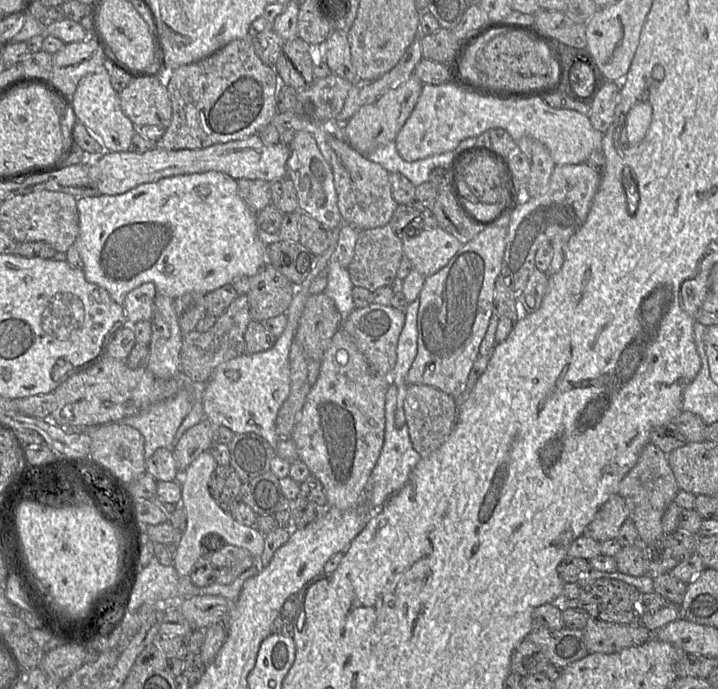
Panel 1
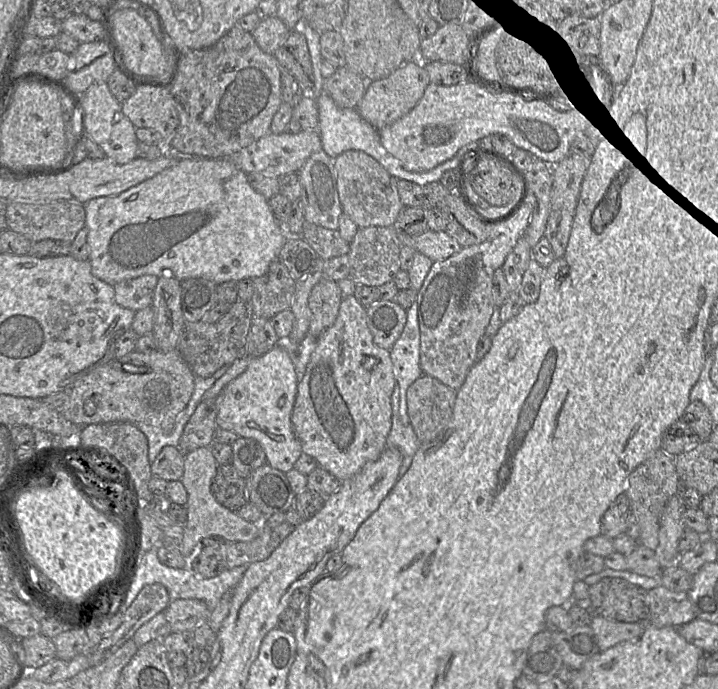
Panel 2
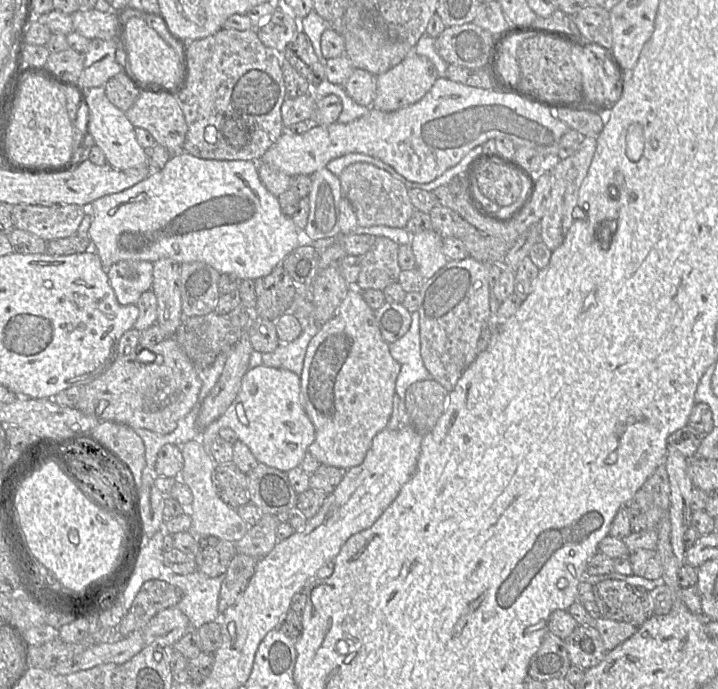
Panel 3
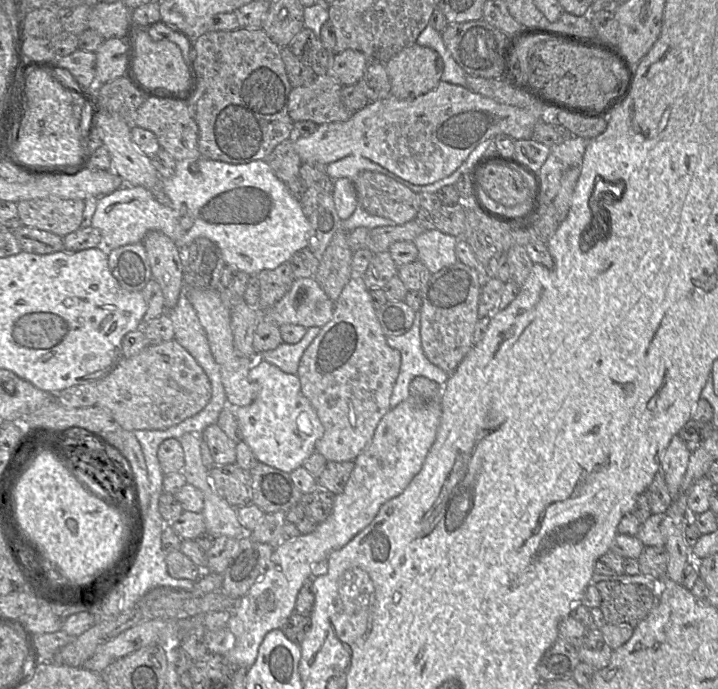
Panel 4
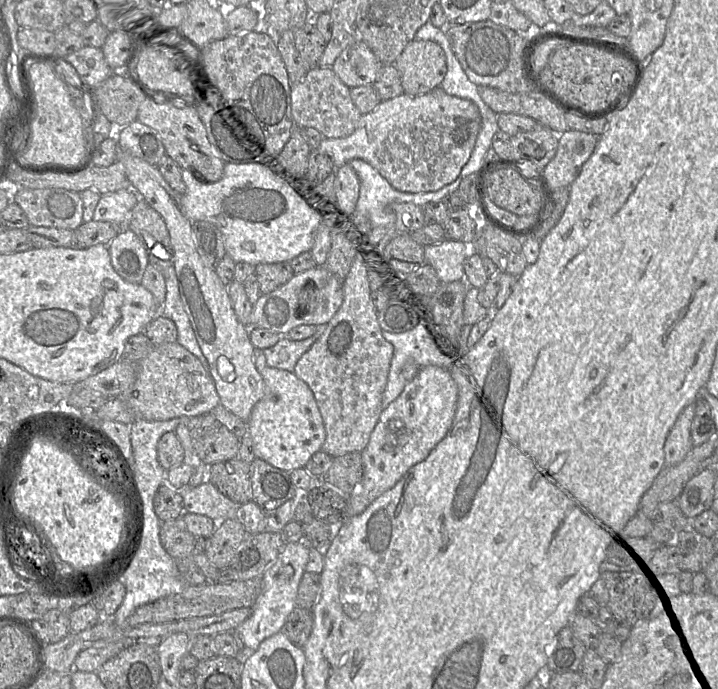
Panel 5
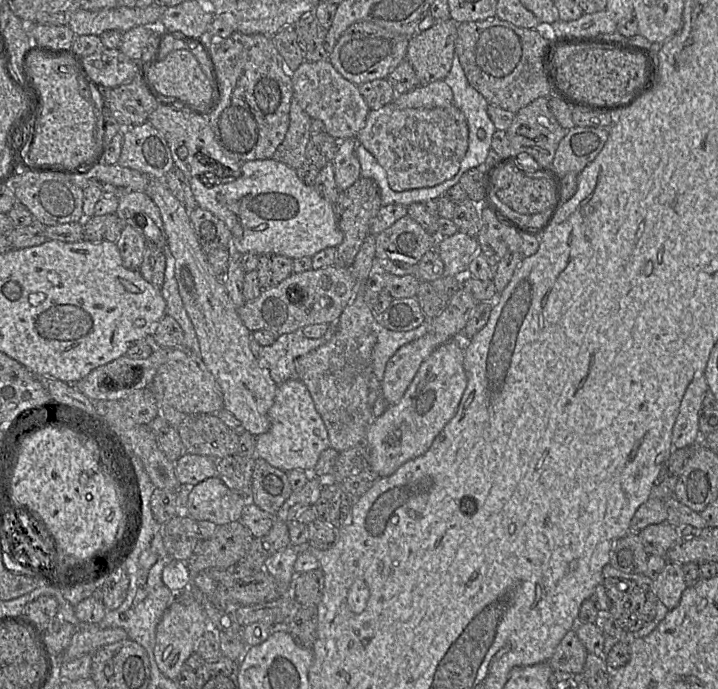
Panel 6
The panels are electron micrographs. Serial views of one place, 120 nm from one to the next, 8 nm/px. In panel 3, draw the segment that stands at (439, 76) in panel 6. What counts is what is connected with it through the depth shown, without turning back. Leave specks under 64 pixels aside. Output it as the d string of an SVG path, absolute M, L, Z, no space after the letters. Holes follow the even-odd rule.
M413 51L398 65L377 76L372 108L392 112L418 102L437 80L437 70Z

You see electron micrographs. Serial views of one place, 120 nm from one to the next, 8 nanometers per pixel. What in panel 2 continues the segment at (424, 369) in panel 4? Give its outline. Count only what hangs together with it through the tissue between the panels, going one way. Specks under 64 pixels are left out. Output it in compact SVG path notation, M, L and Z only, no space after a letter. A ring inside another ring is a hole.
M417 300L407 310L404 330L389 350L394 377L399 386L399 417L404 425L409 425L406 392L409 386L422 377L420 367L420 330L418 324Z

